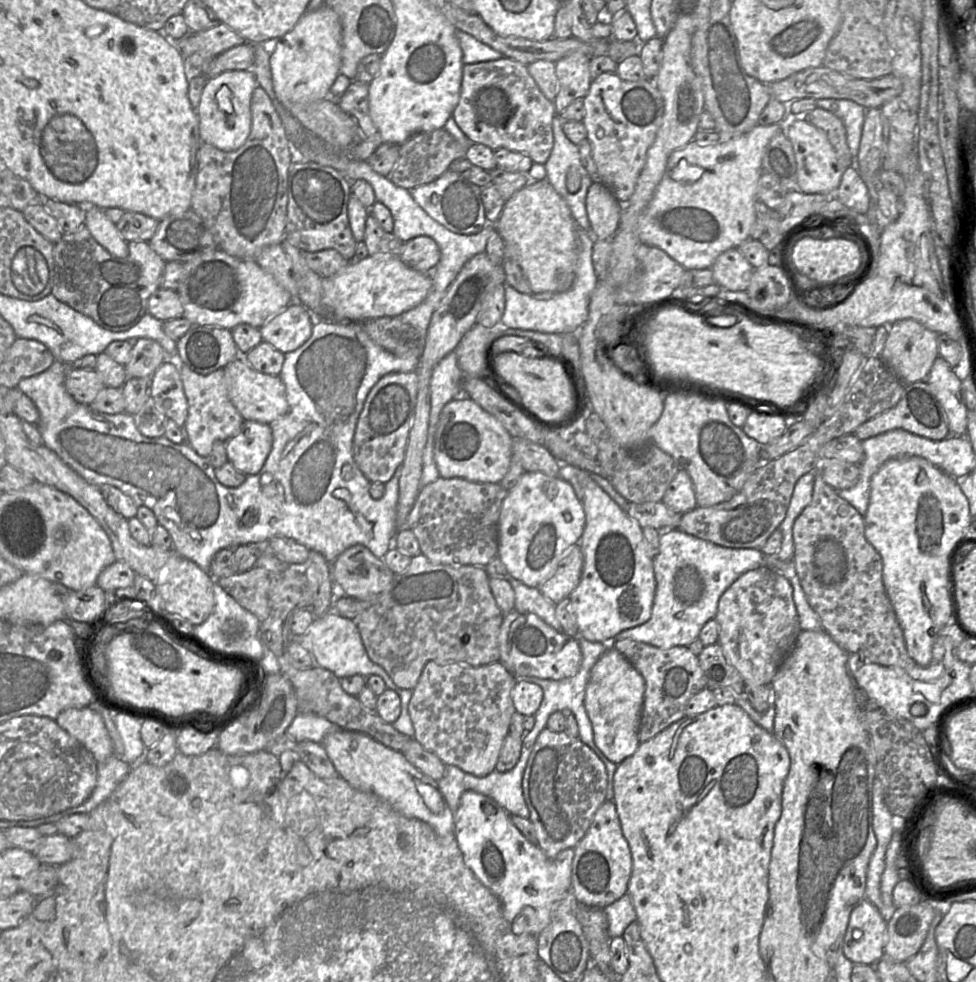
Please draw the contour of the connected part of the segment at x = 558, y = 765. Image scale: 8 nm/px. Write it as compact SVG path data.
M547 727L544 728L539 734L532 752L529 756L526 768L524 770L523 779L522 779L522 789L523 796L526 802L526 805L529 809L529 820L534 826L536 837L538 840L538 847L545 853L549 858L555 858L558 853L567 848L575 848L579 841L584 837L587 830L589 829L594 814L597 809L606 801L606 792L608 786L608 774L604 763L599 759L599 757L593 752L593 750L584 744L579 738L572 738L566 734L566 732L554 732L549 730Z

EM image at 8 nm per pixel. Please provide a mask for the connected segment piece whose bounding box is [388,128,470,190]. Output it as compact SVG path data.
M444 128L415 134L400 145L399 158L388 177L396 186L407 190L428 184L446 172L454 160L465 158L469 147L470 144L461 144Z

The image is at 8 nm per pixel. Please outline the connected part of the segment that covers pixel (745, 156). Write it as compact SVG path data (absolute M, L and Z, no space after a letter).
M784 122L756 125L745 134L723 138L716 144L699 145L692 140L674 150L650 203L639 219L638 233L642 243L660 248L687 270L711 268L721 253L738 248L750 238L750 230L756 221L755 203L758 181L764 173L764 150L773 136L785 129Z

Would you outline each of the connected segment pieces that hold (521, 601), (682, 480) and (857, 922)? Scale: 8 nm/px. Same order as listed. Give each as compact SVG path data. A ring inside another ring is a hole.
M508 577L515 592L515 610L520 613L533 613L545 623L561 632L562 627L555 616L554 603L547 600L538 587L529 587L521 581Z
M679 468L667 487L662 502L680 514L686 513L698 506L694 486L686 470Z
M865 898L851 912L843 953L854 965L872 965L885 957L887 922Z

